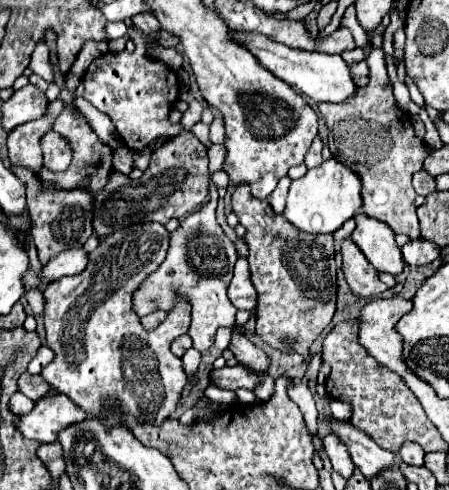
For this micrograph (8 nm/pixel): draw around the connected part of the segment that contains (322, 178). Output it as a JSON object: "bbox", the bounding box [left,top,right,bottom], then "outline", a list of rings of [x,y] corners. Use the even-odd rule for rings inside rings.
{"bbox":[284,159,362,235],"outline":[[[336,159],[322,161],[322,165],[308,169],[304,177],[292,181],[284,217],[296,229],[312,233],[312,235],[334,233],[346,219],[354,217],[362,209],[360,189],[362,189],[362,179],[350,167],[340,165],[340,161]]]}

